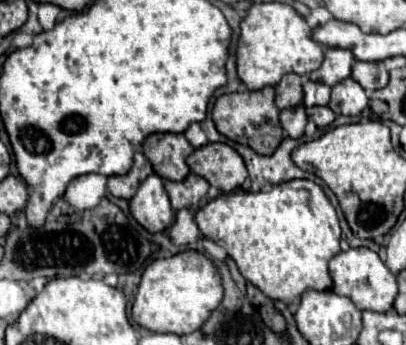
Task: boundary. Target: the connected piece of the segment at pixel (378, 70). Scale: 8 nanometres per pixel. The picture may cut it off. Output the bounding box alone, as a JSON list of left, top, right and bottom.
[352,62,388,94]

